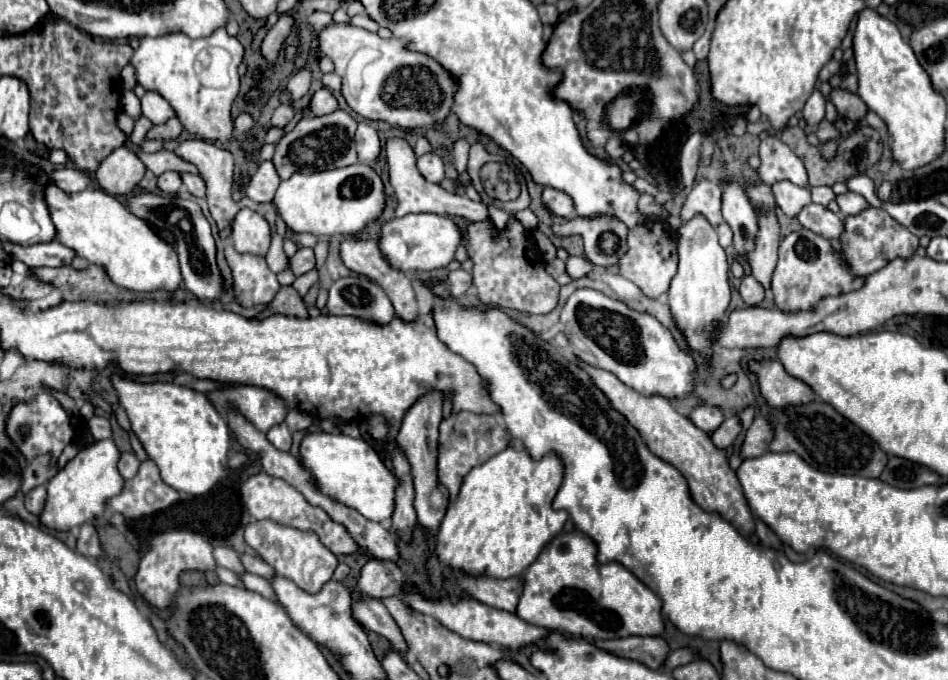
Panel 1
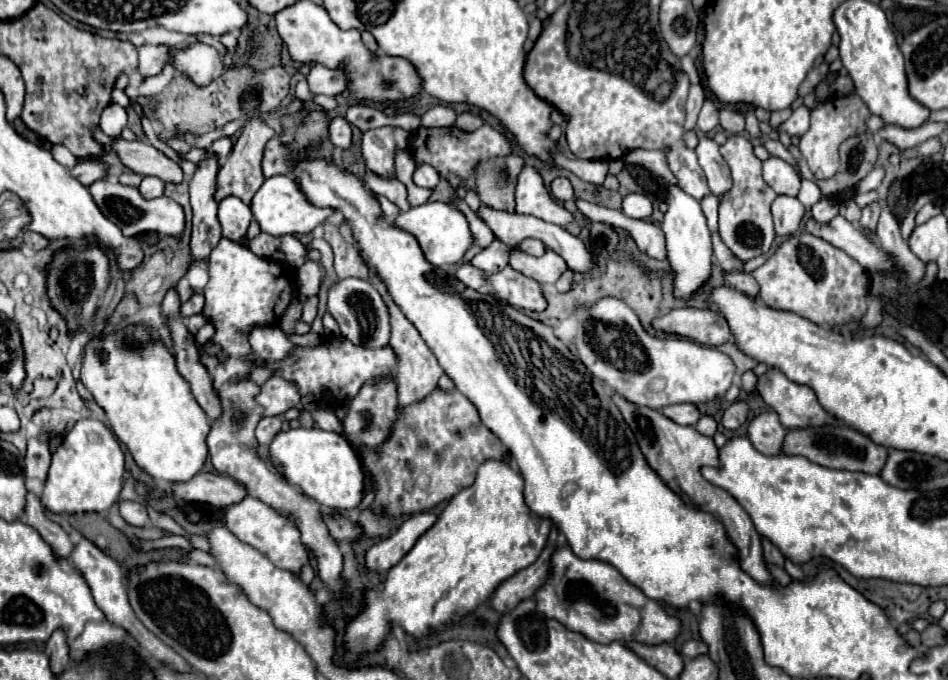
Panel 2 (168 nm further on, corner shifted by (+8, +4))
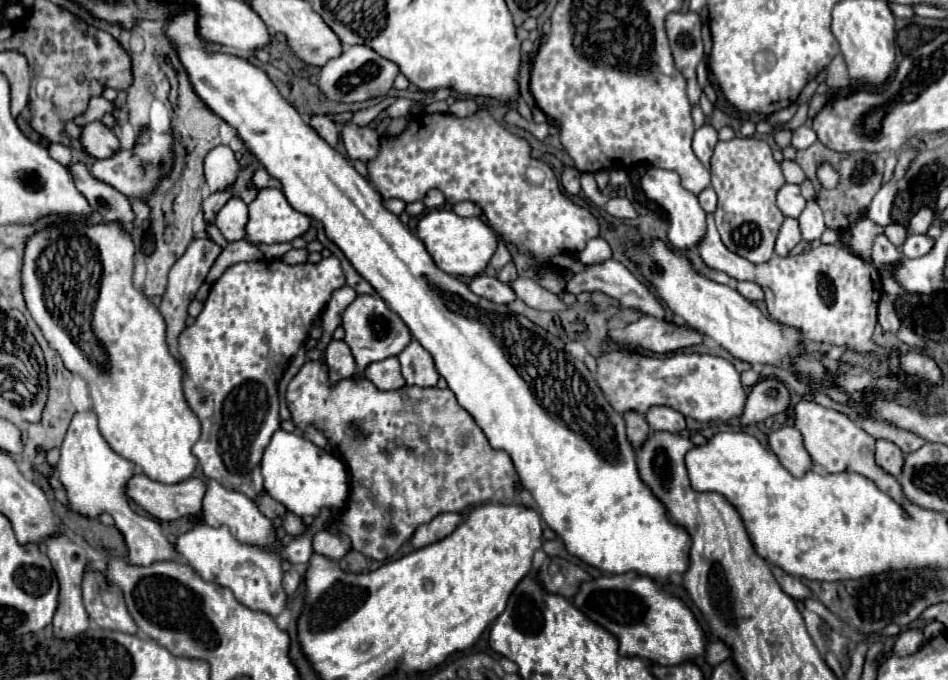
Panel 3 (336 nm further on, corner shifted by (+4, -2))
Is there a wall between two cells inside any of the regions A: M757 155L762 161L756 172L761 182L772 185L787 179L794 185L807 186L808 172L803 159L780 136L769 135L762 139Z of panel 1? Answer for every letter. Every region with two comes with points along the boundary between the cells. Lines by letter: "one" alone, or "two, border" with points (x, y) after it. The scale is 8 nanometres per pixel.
A: one

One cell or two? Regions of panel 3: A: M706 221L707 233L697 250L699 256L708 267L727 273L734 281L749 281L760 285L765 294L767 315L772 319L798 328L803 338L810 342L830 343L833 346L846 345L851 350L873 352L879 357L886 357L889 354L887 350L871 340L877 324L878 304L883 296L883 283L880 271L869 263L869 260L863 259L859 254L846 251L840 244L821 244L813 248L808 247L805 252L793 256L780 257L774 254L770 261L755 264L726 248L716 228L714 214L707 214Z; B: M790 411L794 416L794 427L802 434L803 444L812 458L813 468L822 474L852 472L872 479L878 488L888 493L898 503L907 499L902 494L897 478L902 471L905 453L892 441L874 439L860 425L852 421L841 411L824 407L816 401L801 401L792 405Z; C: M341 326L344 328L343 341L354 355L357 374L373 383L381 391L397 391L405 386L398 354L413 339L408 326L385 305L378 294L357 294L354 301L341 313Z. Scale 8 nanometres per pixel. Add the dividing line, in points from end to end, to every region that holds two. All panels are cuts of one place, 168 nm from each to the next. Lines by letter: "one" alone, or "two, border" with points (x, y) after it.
A: one
B: two, border (877, 440), (874, 444), (874, 461), (896, 478)
C: two, border (396, 356), (387, 356), (381, 360), (375, 360), (362, 372), (361, 376)

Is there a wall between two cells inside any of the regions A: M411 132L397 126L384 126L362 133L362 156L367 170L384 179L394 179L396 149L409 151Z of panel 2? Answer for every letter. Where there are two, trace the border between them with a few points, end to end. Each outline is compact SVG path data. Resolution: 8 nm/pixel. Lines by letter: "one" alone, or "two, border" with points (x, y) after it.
A: one

